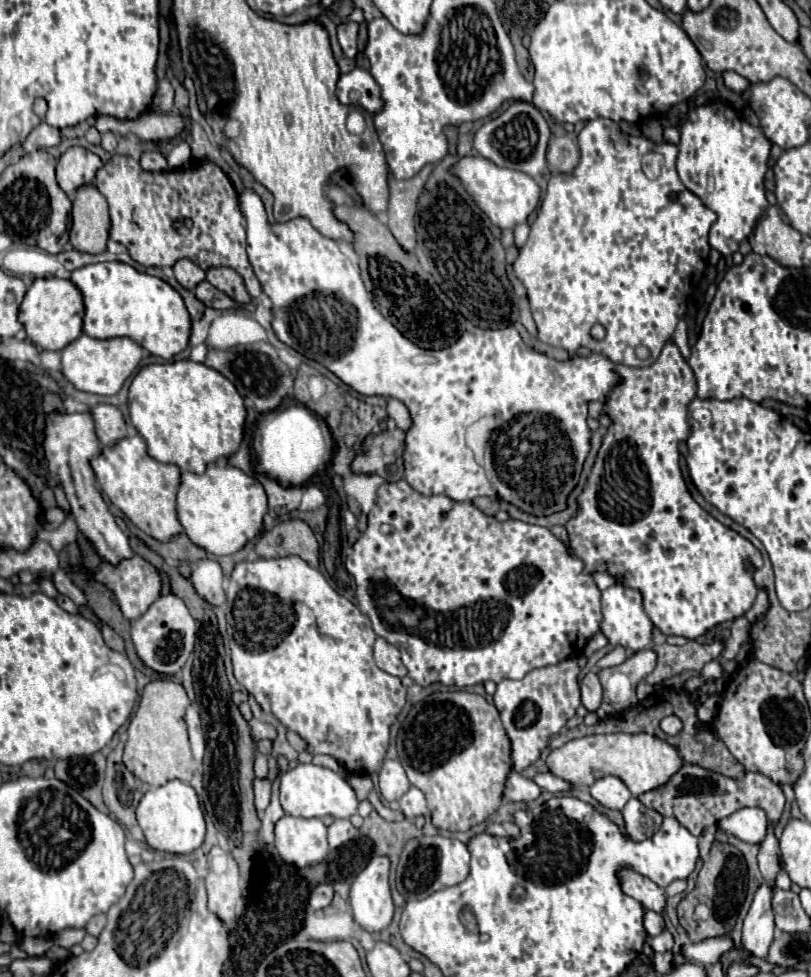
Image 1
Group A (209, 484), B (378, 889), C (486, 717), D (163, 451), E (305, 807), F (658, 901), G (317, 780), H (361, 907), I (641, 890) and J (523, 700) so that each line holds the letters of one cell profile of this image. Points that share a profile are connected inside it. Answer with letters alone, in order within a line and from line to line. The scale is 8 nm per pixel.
A
B H
C
D
E G
F I
J

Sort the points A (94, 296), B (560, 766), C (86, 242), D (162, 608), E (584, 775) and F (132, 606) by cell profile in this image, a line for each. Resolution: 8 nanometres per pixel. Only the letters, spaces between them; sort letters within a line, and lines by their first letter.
A
B E
C
D
F

